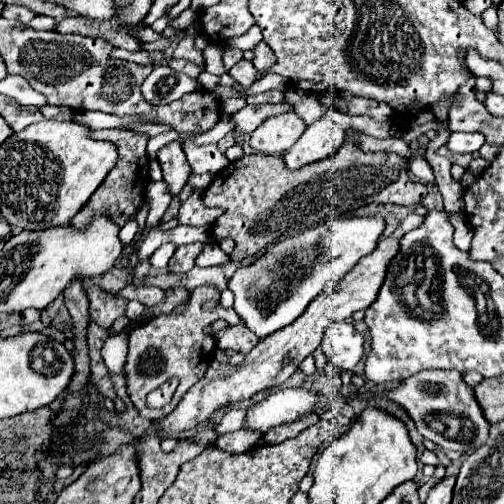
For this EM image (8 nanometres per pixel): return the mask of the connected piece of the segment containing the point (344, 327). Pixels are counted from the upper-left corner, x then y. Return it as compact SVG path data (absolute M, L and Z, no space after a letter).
M333 322L323 334L321 350L341 370L353 370L363 356L363 334L349 322Z

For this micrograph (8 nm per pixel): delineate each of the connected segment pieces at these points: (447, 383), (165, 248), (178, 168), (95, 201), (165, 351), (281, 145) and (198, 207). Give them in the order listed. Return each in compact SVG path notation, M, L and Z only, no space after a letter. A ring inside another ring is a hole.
M425 370L407 380L403 380L397 388L383 390L383 392L369 392L369 390L353 390L351 396L355 398L385 398L399 404L409 418L415 422L417 432L433 440L443 450L457 450L471 454L487 440L489 422L483 418L483 412L475 400L473 388L469 388L457 370Z
M165 243L161 245L149 258L149 262L153 268L167 268L170 257L174 254L177 246L173 243Z
M169 142L157 152L157 160L163 170L163 180L167 182L167 190L171 196L179 196L183 186L187 184L187 178L191 174L191 168L185 160L183 148L179 142Z
M119 128L95 130L95 132L91 132L91 138L107 140L107 142L115 144L119 158L117 158L117 164L113 166L113 170L107 174L107 178L101 182L101 186L95 190L95 194L89 198L89 202L77 212L77 216L73 218L73 226L77 230L85 230L87 222L91 222L91 218L95 218L95 214L107 214L117 226L125 226L127 218L135 218L145 202L145 190L149 184L149 174L147 174L149 158L145 152L147 138L139 136L135 132L129 132L129 130L119 130Z
M205 284L195 288L191 292L191 302L189 302L185 314L157 316L157 318L145 322L141 328L133 328L133 332L129 334L129 354L127 354L127 362L123 366L123 374L125 374L125 382L127 382L127 394L143 418L151 418L151 420L165 418L169 414L169 410L173 410L179 404L183 394L199 378L203 378L203 374L207 372L207 366L213 362L213 350L215 350L213 336L205 336L205 332L203 332L205 326L213 324L215 320L227 320L229 324L241 322L237 318L235 310L225 310L221 306L217 306L213 312L205 312L201 308L203 300L219 300L219 292L215 290L215 286ZM171 378L179 378L179 386L173 394L173 400L167 406L163 406L161 410L149 408L145 404L147 394L157 390Z
M295 112L279 114L275 118L265 120L251 134L251 142L249 144L259 154L283 156L303 132L305 132L305 124Z
M193 190L179 210L179 224L209 228L211 222L215 222L215 218L219 218L219 214L223 214L223 210L203 206L203 190Z

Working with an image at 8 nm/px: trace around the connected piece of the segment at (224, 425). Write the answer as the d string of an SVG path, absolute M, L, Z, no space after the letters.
M231 408L231 410L227 410L227 414L221 418L221 422L215 428L217 436L243 428L243 424L245 424L245 412L247 412L245 408Z

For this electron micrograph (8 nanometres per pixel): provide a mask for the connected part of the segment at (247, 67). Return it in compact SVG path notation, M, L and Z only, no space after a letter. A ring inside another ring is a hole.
M239 60L231 70L229 74L241 84L241 86L251 86L255 80L257 80L257 70L253 68L251 62L247 60Z

